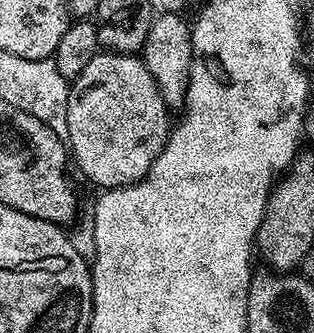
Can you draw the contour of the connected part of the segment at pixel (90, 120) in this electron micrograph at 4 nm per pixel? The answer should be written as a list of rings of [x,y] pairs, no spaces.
[[[97,53],[70,83],[66,143],[70,148],[71,158],[75,166],[76,163],[80,166],[81,173],[90,182],[97,183],[100,189],[127,187],[130,183],[138,183],[148,174],[152,162],[164,150],[170,130],[168,116],[170,110],[163,101],[159,85],[139,54]]]

